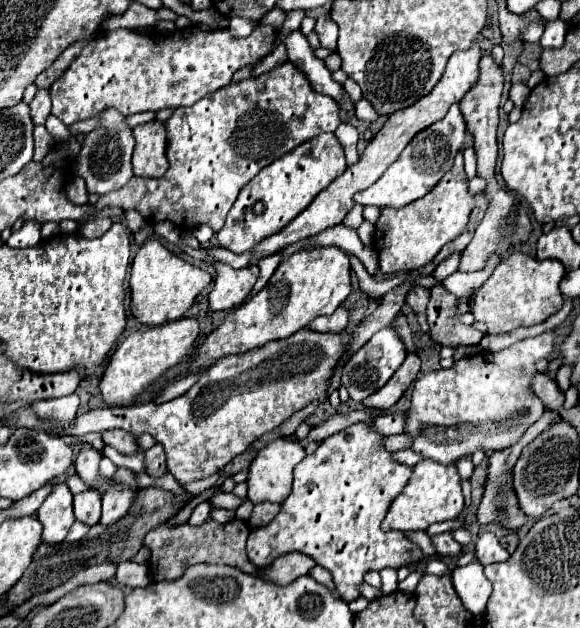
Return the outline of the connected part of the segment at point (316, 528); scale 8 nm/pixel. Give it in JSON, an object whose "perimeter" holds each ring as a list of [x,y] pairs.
{"perimeter":[[[368,422],[354,424],[326,438],[314,454],[296,466],[292,492],[282,502],[276,518],[250,532],[250,562],[266,568],[278,556],[290,552],[308,554],[332,572],[334,584],[346,602],[356,600],[360,596],[358,586],[368,570],[426,560],[424,552],[406,534],[384,532],[380,528],[390,500],[402,492],[406,480],[410,480],[410,472],[412,466],[396,462],[392,452],[382,448],[382,434]]]}

